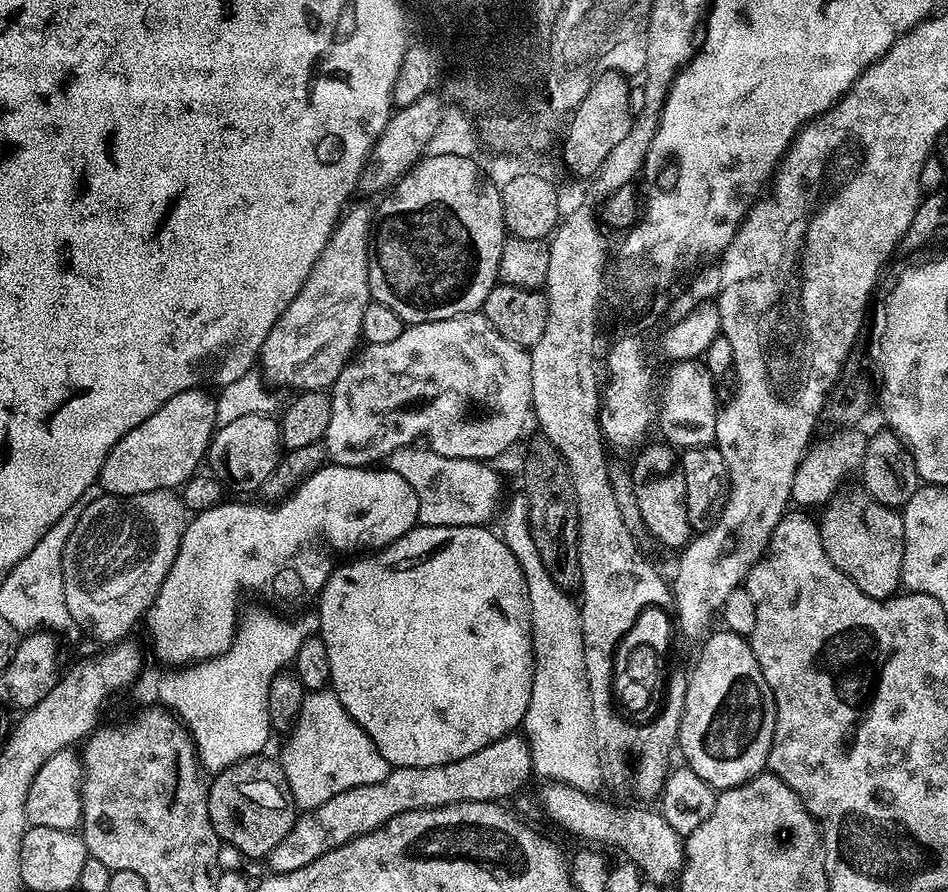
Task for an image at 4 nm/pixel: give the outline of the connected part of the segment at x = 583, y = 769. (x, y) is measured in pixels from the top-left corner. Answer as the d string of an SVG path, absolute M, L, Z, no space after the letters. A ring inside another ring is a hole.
M517 494L508 504L508 509L504 512L504 525L498 528L498 535L503 540L504 545L510 550L510 554L514 554L514 558L518 558L518 566L524 575L526 582L526 594L528 595L528 617L532 623L532 689L530 690L530 702L528 709L524 715L524 723L522 725L522 735L527 741L530 758L532 759L532 771L541 779L549 780L557 783L570 784L583 792L595 793L601 787L598 756L595 753L594 746L594 726L591 722L591 704L590 704L590 690L587 688L586 665L583 658L583 644L582 644L582 626L580 625L580 605L575 599L572 600L565 589L560 588L554 582L554 578L550 578L550 574L546 570L546 566L542 563L542 558L538 554L538 546L534 546L534 534L530 534L530 526L528 525L528 498L523 494Z

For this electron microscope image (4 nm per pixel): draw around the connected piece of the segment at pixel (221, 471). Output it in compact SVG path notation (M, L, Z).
M263 412L246 414L246 418L238 418L234 422L219 425L213 435L212 443L208 445L206 460L209 465L212 463L211 471L221 481L255 493L266 482L266 478L270 478L281 455L279 419L275 415Z

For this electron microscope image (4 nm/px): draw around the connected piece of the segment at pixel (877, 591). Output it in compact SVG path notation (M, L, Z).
M863 490L837 491L832 499L823 505L821 512L824 513L818 516L820 541L832 565L838 570L842 570L842 574L846 574L846 578L850 578L850 582L854 582L854 586L858 586L858 590L862 590L862 594L870 594L870 598L884 600L889 596L897 595L902 588L900 575L902 574L902 554L904 553L903 515L897 509L878 502L870 493Z

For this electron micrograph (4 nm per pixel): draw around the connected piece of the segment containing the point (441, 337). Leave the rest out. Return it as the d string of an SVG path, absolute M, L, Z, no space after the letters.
M483 311L467 312L454 318L435 320L425 324L410 324L405 327L402 334L394 342L382 342L361 347L345 364L342 374L332 383L330 395L332 409L330 410L330 426L326 426L323 438L324 451L327 459L336 464L341 464L344 470L360 470L365 466L372 466L375 460L387 461L392 452L399 448L407 448L423 441L427 447L446 458L474 459L492 462L495 456L500 456L524 432L532 410L532 387L530 386L530 358L529 349L510 342L510 338L502 338L498 330L494 330L492 323L485 318Z

